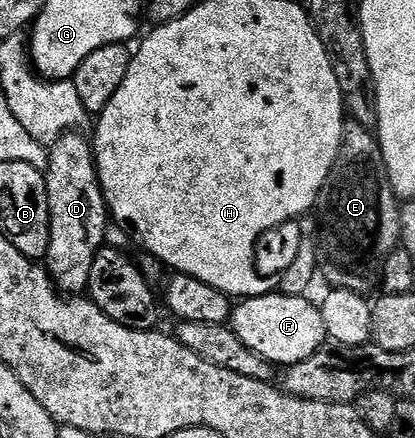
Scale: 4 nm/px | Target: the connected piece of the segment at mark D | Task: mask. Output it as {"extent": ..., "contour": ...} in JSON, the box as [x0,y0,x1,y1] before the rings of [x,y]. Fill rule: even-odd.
{"extent":[45,132,109,296],"contour":[[[68,132],[50,143],[45,171],[51,225],[45,265],[52,282],[67,296],[79,296],[86,291],[93,260],[107,241],[109,225],[107,202],[103,199],[99,170],[95,166],[95,151],[92,143],[81,135]]]}

